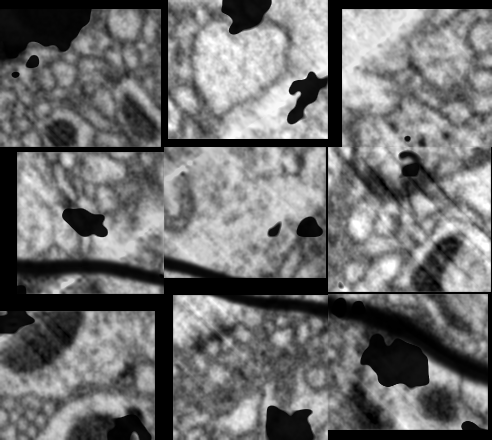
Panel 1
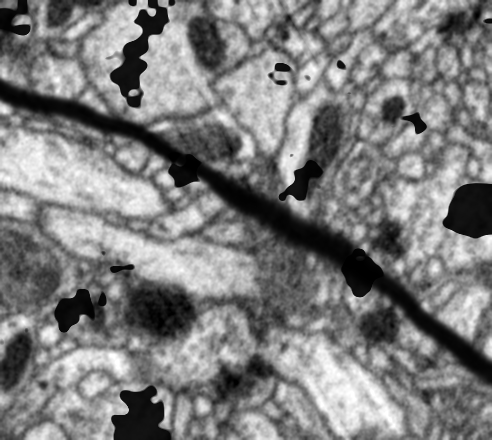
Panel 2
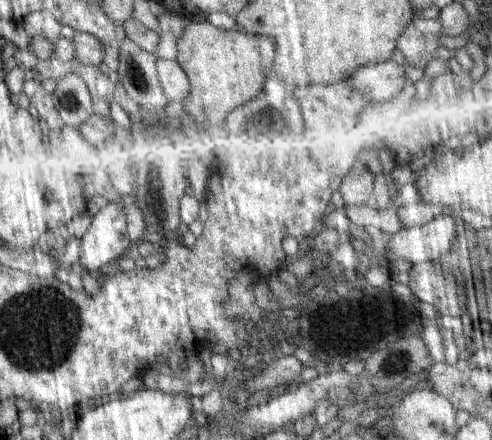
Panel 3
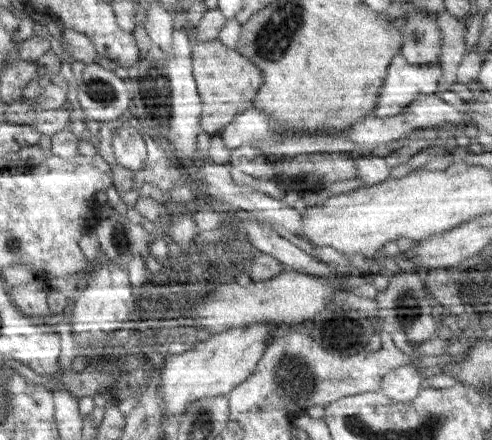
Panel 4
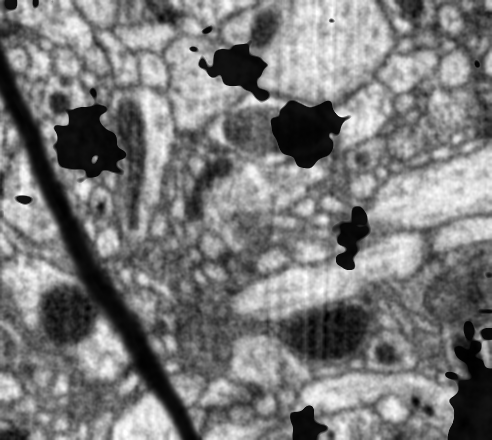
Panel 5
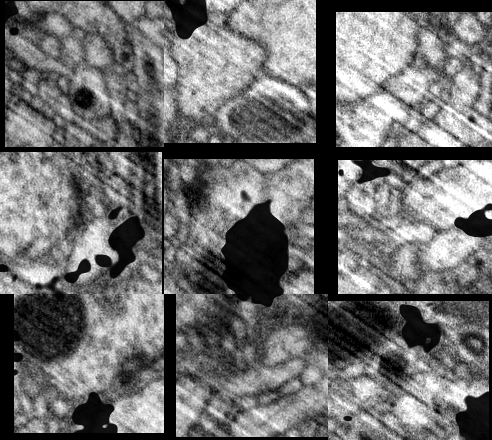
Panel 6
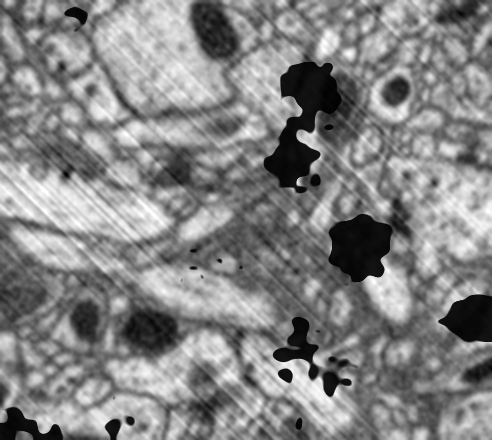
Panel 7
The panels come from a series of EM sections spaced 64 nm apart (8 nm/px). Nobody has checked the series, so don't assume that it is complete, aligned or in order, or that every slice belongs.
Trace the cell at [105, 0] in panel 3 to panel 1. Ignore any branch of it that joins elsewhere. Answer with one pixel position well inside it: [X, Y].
[125, 23]

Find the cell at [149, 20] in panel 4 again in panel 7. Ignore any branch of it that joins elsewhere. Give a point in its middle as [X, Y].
[329, 40]

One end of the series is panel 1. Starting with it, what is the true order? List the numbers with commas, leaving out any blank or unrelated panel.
1, 3, 6, 5, 2, 7, 4

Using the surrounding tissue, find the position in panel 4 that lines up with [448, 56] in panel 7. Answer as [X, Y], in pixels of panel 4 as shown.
[43, 56]

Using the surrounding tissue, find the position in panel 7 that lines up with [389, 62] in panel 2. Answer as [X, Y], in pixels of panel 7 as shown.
[396, 49]

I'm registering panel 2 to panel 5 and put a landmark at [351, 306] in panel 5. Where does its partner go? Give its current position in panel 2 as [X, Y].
[135, 283]

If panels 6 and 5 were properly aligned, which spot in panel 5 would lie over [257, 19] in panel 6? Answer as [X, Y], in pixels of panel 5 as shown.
[256, 29]

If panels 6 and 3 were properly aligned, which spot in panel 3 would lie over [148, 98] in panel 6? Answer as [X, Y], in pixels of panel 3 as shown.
[135, 100]

